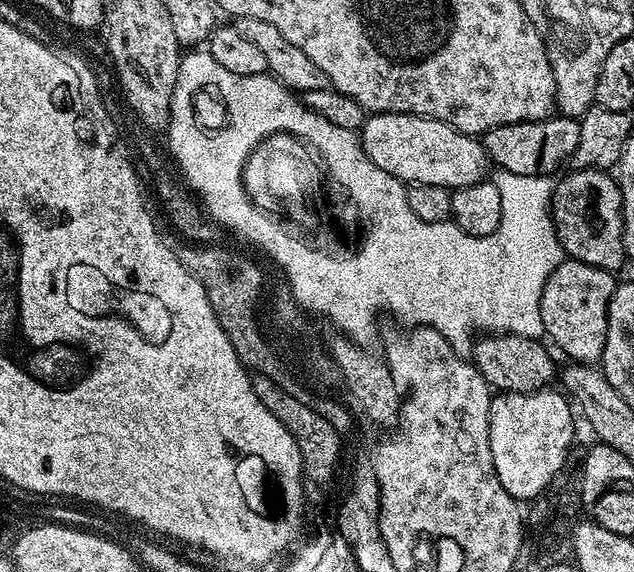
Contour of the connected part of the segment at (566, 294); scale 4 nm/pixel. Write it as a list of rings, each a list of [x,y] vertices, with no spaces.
[[[572,258],[562,259],[559,266],[547,278],[547,286],[543,286],[543,298],[541,299],[541,321],[545,327],[544,335],[553,339],[552,347],[558,353],[569,356],[570,361],[578,364],[596,365],[604,354],[604,344],[607,342],[608,332],[608,302],[615,287],[614,273],[596,268],[590,264],[584,264]]]

